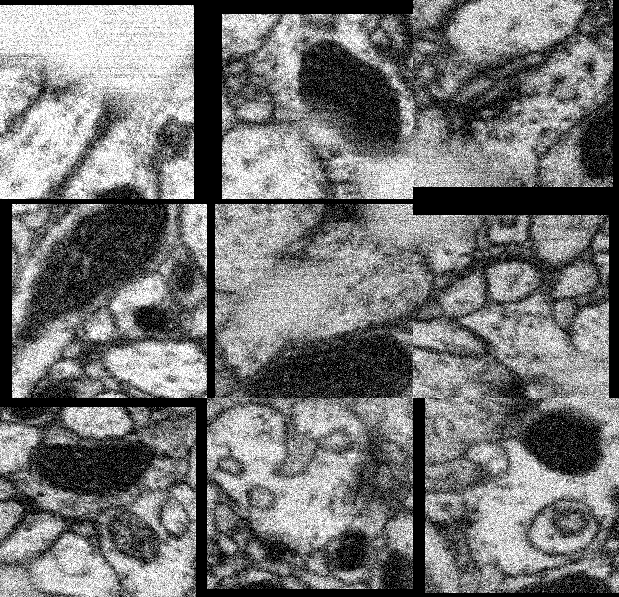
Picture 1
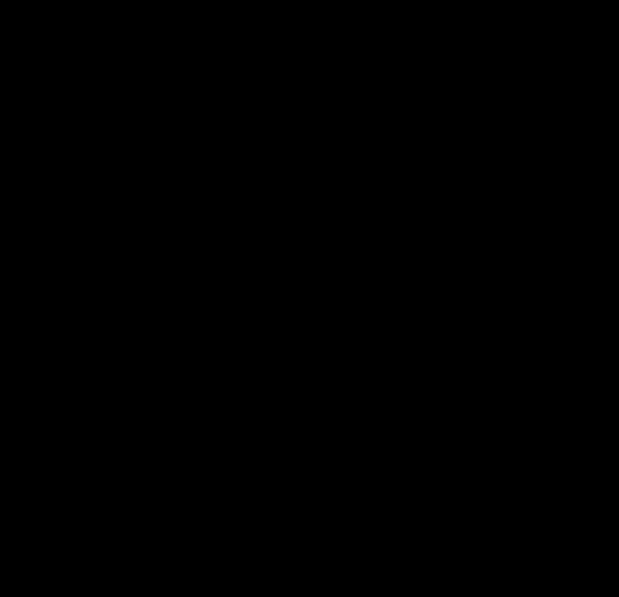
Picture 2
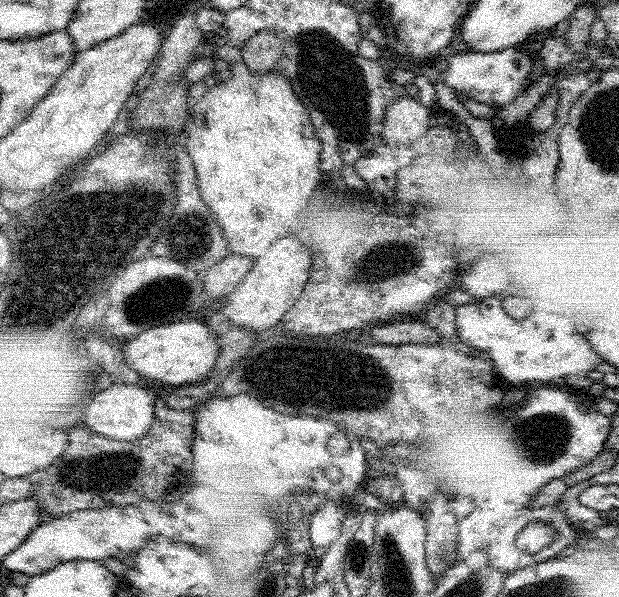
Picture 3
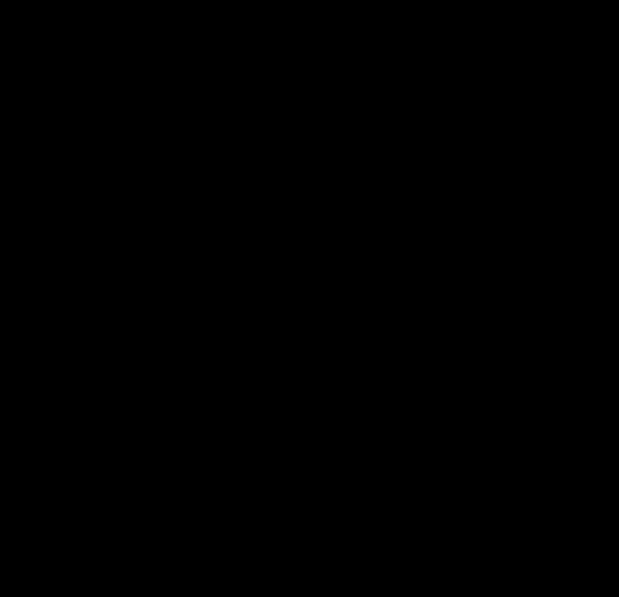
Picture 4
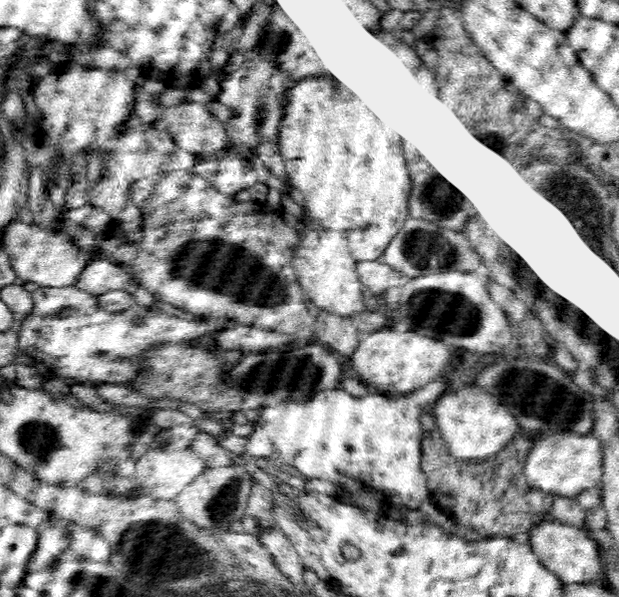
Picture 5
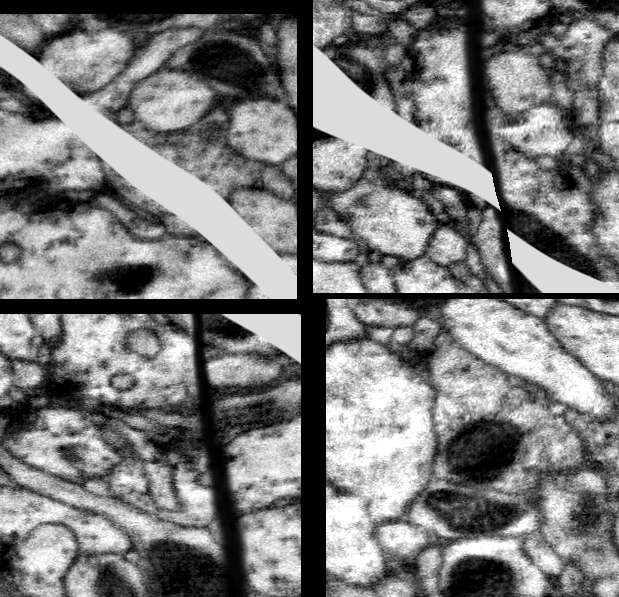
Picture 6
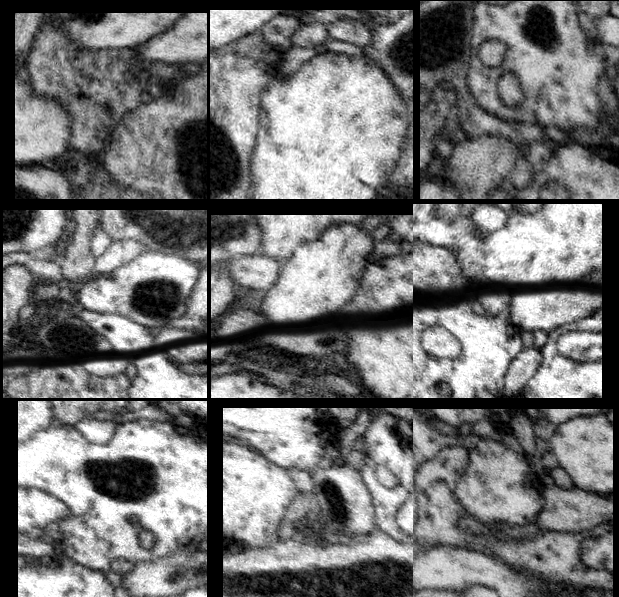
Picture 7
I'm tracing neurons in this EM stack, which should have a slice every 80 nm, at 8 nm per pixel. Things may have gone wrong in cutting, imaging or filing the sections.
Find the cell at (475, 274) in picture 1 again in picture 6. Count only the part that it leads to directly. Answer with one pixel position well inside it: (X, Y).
(447, 247)

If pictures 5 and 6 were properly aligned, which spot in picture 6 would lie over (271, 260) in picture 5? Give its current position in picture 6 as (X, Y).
(576, 240)

